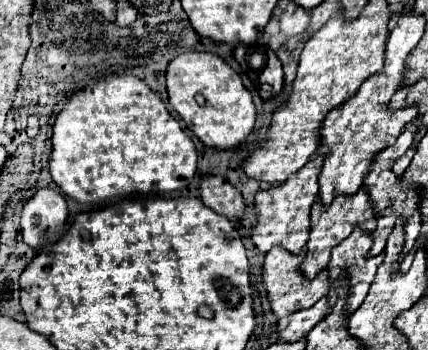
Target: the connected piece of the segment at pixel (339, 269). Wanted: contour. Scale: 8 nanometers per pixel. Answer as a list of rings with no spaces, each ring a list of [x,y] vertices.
[[[355,228],[355,232],[351,232],[351,236],[347,236],[331,252],[331,260],[329,260],[331,280],[337,280],[344,272],[350,276],[348,279],[351,296],[347,298],[349,314],[361,306],[375,278],[377,268],[385,258],[385,254],[370,256],[371,246],[373,246],[373,232],[363,232],[361,228]]]

